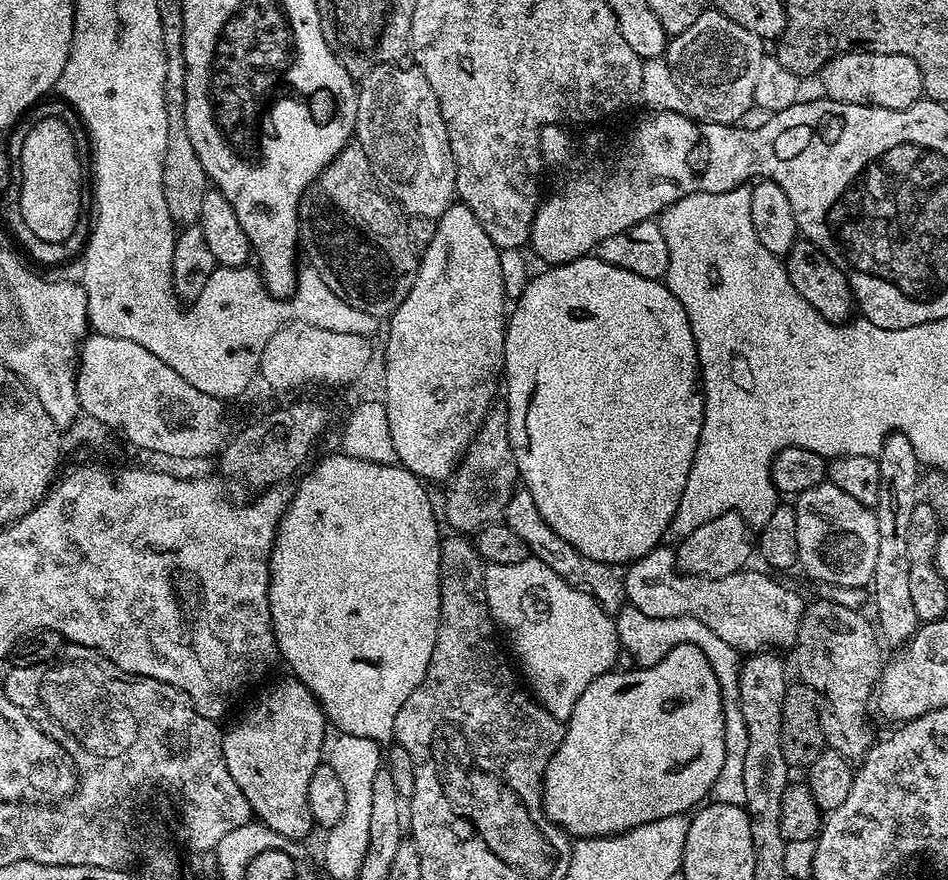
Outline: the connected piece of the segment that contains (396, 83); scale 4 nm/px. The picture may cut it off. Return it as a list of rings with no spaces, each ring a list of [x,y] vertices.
[[[396,62],[377,64],[375,68],[363,73],[356,94],[358,110],[354,140],[362,146],[366,158],[372,164],[375,179],[408,216],[421,216],[437,221],[452,205],[456,196],[454,154],[450,150],[450,138],[446,134],[440,103],[434,90],[430,90],[430,82],[426,82],[426,74],[422,74],[415,66],[399,68],[400,66]]]

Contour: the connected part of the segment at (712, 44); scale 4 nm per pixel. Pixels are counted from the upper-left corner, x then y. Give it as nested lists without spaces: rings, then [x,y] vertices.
[[[715,10],[701,11],[698,22],[682,30],[682,34],[671,37],[666,49],[668,69],[672,72],[674,86],[680,91],[683,111],[693,120],[706,124],[739,125],[743,121],[740,119],[754,108],[754,81],[758,79],[758,66],[766,59],[764,48],[765,41],[760,40],[758,34],[738,26],[738,22],[730,22],[730,18]]]

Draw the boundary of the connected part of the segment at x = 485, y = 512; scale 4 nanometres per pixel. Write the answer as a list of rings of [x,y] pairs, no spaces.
[[[493,407],[484,417],[446,487],[448,493],[444,496],[442,516],[448,519],[452,527],[449,529],[457,533],[475,533],[488,524],[497,523],[505,515],[507,504],[518,488],[518,473],[508,437],[508,414],[503,407]]]

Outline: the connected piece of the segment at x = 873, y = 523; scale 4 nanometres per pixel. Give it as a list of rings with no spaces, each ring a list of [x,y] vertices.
[[[823,482],[797,495],[794,500],[796,521],[798,522],[798,550],[796,558],[799,567],[804,567],[806,575],[816,584],[834,586],[854,586],[864,588],[871,585],[874,574],[874,561],[878,558],[878,522],[871,508],[862,506],[862,502],[850,498],[838,486]]]

